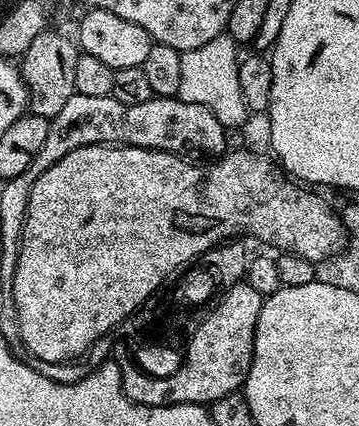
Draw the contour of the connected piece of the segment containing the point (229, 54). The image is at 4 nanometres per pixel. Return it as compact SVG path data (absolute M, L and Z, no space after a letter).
M226 33L213 37L213 41L201 45L201 49L183 52L178 98L193 101L193 105L205 105L205 109L209 109L225 129L239 128L249 114L245 97L241 97L241 81L237 81L240 58L240 48Z

